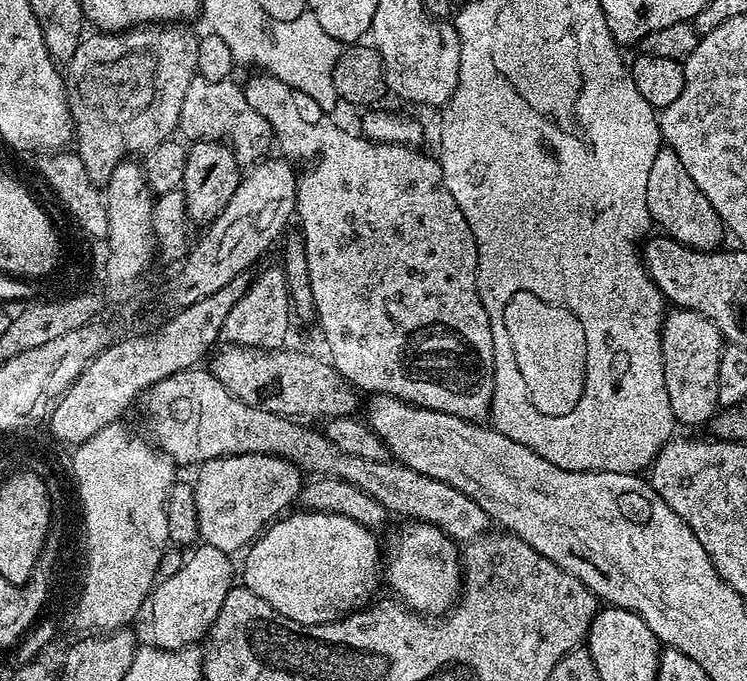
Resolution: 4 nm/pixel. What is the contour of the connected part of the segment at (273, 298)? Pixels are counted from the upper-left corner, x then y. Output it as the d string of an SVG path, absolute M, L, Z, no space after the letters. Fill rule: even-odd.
M276 266L265 274L261 280L252 280L248 291L234 302L226 322L220 327L220 340L225 345L238 348L267 348L280 350L285 347L284 339L288 336L290 305L288 302L288 284L284 280L283 267Z

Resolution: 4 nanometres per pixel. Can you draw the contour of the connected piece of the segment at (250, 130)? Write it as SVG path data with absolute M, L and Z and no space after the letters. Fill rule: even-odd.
M201 78L192 80L186 98L182 98L178 132L188 142L223 138L241 166L252 166L269 155L268 147L271 149L274 144L272 127L258 110L254 110L254 106L250 106L250 102L246 102L243 87L234 81L232 78L220 82Z

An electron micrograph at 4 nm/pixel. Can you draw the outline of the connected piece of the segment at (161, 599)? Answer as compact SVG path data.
M209 544L197 545L174 574L163 577L154 587L148 602L151 640L157 647L176 651L191 647L207 635L208 628L233 587L232 564L229 553Z

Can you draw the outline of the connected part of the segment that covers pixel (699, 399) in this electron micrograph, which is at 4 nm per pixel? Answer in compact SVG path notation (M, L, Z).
M676 308L665 315L660 337L662 338L662 362L666 374L666 394L670 394L670 410L674 410L677 425L707 425L718 411L718 364L726 343L724 335L714 322L710 322L710 318L691 312L688 308Z

